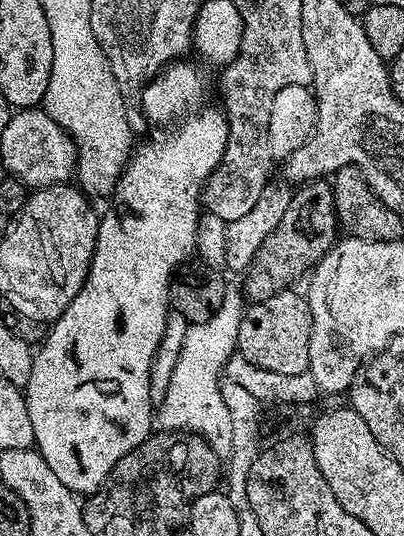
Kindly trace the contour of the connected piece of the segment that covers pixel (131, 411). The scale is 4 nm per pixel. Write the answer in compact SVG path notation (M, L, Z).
M188 62L169 64L167 68L157 72L144 86L142 111L149 125L157 124L160 128L153 130L152 137L145 144L137 143L135 145L128 165L124 168L124 173L120 175L120 181L116 183L116 191L110 197L112 209L100 216L98 238L84 288L76 295L74 302L70 302L70 306L66 306L64 313L56 320L51 321L42 343L35 349L30 370L30 382L22 390L26 398L26 406L30 410L30 422L34 426L35 447L40 456L46 458L46 466L50 466L50 470L54 470L54 475L61 480L62 486L66 486L71 492L77 494L91 494L100 489L108 481L110 470L114 470L117 462L126 454L130 454L130 450L145 443L153 431L154 405L150 402L150 366L154 362L158 342L162 342L162 334L166 328L166 318L170 311L172 281L177 275L176 267L188 255L192 256L197 251L196 231L202 215L204 184L208 181L209 174L220 164L222 154L226 150L228 119L224 117L224 113L219 107L204 108L208 104L208 80L198 65L184 63Z

